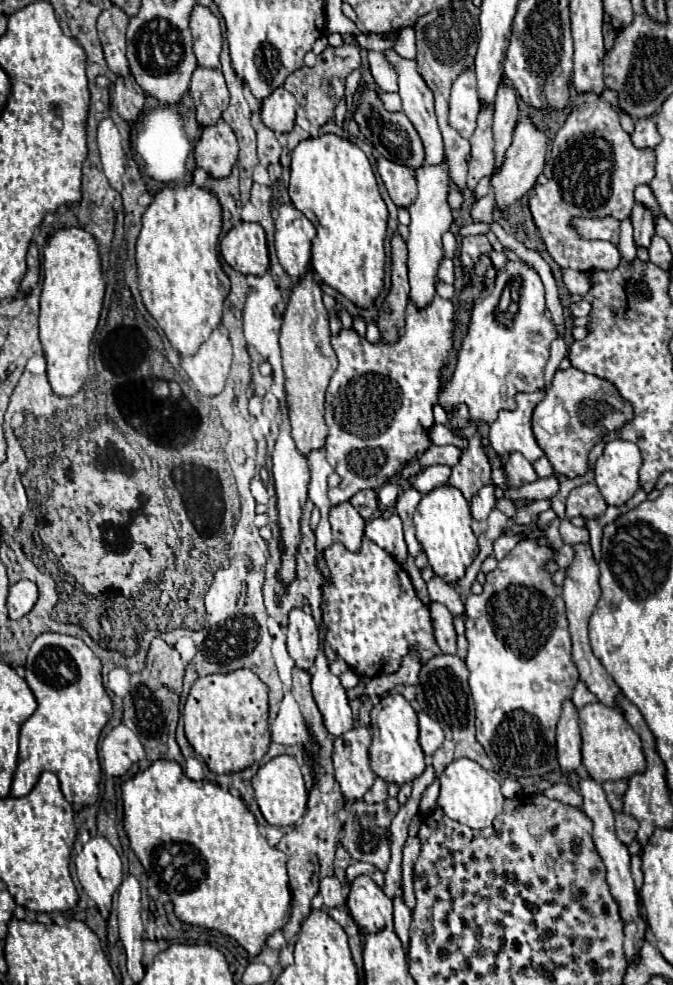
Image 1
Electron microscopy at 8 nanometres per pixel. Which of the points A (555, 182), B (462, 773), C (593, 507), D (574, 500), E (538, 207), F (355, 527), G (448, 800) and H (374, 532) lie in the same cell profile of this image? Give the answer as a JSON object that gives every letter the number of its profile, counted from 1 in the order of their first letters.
{"A":1,"B":2,"C":3,"D":3,"E":1,"F":4,"G":2,"H":5}

